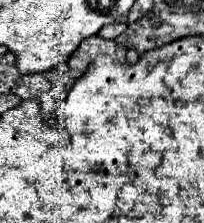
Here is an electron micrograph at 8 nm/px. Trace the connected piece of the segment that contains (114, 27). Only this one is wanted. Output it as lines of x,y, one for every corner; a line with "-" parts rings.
112,23
111,25
104,26
102,31
99,31
98,37
102,39
116,39
120,33
124,33
127,25
124,23

